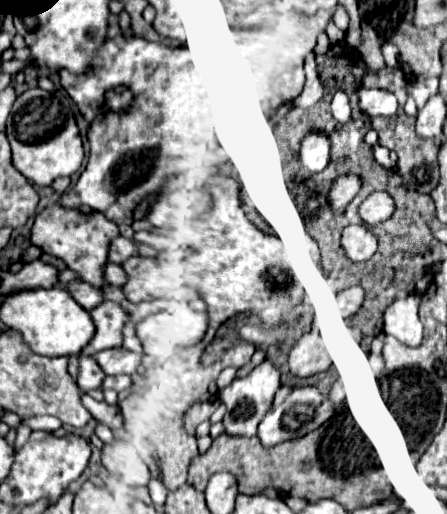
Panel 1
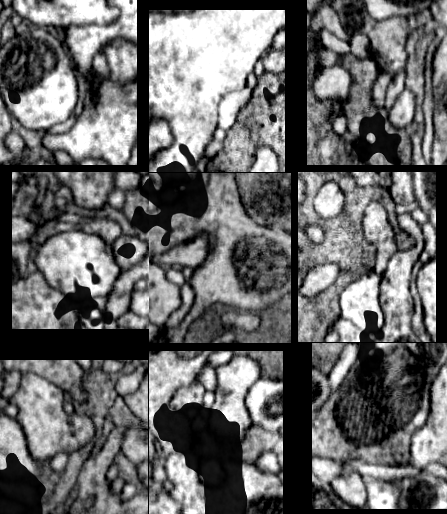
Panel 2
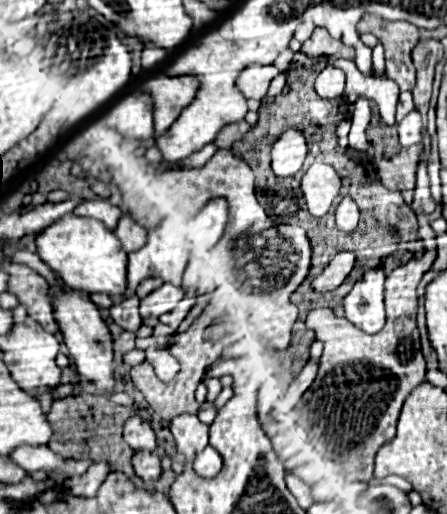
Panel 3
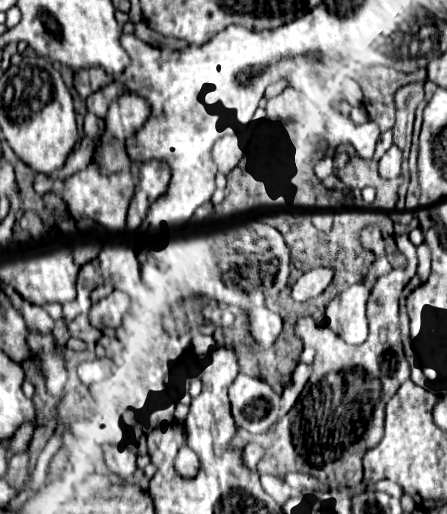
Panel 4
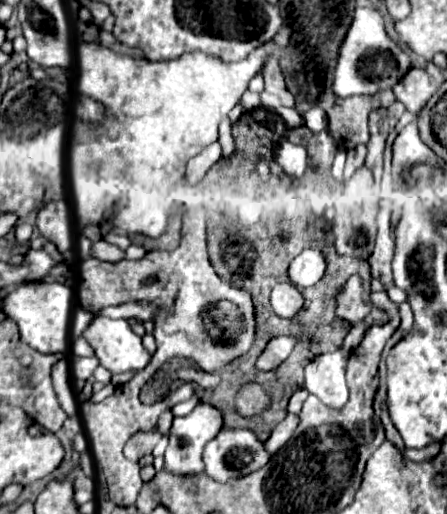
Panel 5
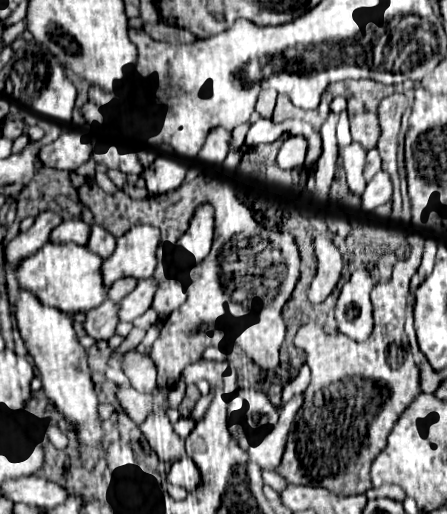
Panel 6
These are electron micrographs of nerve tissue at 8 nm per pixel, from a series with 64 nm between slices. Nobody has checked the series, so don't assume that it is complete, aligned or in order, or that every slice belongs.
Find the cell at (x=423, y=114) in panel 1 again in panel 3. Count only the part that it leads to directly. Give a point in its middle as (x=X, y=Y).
(x=409, y=131)

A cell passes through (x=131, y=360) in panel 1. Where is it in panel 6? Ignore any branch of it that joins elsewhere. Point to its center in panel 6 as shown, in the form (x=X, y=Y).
(x=137, y=303)

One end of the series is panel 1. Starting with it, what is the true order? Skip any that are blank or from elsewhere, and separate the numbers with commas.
1, 5, 2, 4, 3, 6

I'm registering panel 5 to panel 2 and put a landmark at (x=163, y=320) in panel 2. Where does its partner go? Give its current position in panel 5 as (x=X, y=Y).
(x=121, y=371)

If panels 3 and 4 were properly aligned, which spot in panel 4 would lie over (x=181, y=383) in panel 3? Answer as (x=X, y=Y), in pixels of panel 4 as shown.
(x=151, y=375)

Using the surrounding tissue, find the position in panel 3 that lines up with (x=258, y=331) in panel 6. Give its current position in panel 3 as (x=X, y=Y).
(x=268, y=315)

